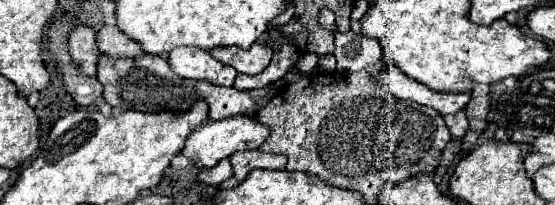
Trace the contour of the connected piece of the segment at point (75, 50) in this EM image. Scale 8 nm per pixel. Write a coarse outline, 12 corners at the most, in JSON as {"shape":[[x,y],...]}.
{"shape":[[71,31],[69,55],[81,73],[97,77],[95,31]]}

